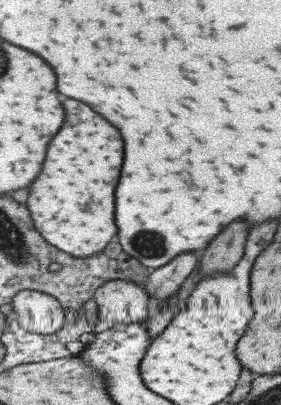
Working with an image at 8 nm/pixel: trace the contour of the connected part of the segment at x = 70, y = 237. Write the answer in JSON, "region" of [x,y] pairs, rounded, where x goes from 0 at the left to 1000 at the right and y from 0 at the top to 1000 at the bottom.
{"region":[[[242,244],[235,309],[178,353],[178,388],[149,437],[107,457],[107,521],[164,595],[263,635],[356,625],[420,575],[406,551],[406,472],[441,407],[441,343],[427,323],[292,249]]]}

